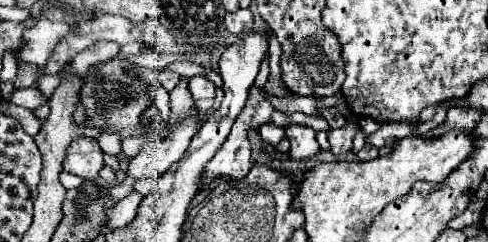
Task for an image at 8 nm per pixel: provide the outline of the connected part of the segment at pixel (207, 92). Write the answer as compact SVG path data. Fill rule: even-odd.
M202 75L192 77L188 83L188 89L194 99L214 99L216 97L216 85Z

